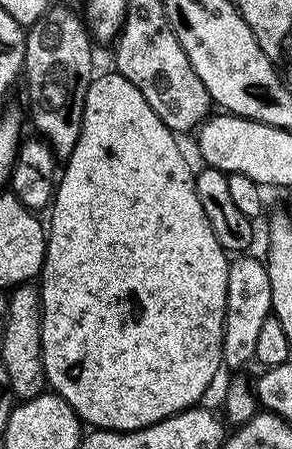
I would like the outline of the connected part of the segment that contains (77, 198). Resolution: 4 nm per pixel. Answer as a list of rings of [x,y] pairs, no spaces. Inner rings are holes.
[[[116,73],[98,74],[87,89],[79,141],[68,159],[64,160],[63,170],[55,184],[47,218],[45,267],[39,276],[43,309],[43,369],[46,384],[75,409],[82,424],[93,429],[138,431],[177,415],[204,400],[201,398],[205,390],[212,385],[217,370],[223,367],[221,346],[227,305],[227,273],[231,259],[219,245],[215,233],[211,233],[211,221],[207,221],[207,213],[203,213],[203,205],[199,205],[199,197],[195,193],[194,168],[189,168],[177,139],[178,136],[167,125],[163,125],[155,109],[147,105],[147,97],[143,97],[143,93],[139,93],[139,89],[135,89],[127,77]]]

